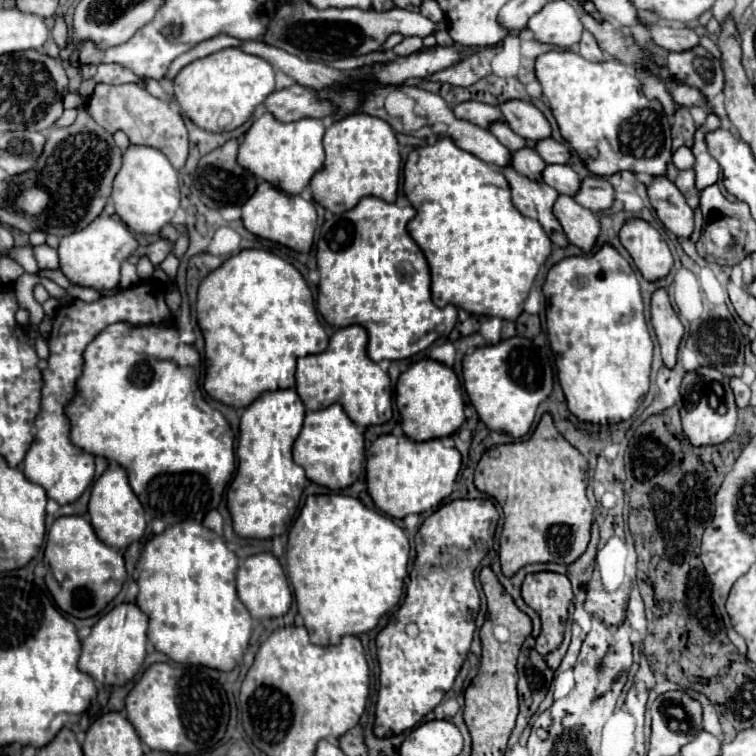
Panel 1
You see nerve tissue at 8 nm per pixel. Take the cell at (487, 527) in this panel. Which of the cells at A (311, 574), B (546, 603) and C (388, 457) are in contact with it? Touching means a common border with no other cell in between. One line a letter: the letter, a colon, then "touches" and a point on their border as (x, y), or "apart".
A: touches (403, 594)
B: apart
C: touches (432, 510)

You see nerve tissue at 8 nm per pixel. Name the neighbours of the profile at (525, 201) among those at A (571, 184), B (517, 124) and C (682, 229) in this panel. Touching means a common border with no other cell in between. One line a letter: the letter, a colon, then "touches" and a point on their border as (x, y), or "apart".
A: touches (551, 186)
B: apart
C: apart

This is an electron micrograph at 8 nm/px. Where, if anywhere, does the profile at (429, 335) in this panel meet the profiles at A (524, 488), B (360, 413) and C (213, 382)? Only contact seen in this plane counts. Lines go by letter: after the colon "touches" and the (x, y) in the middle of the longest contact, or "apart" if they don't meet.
A: apart
B: touches (367, 341)
C: touches (316, 310)

